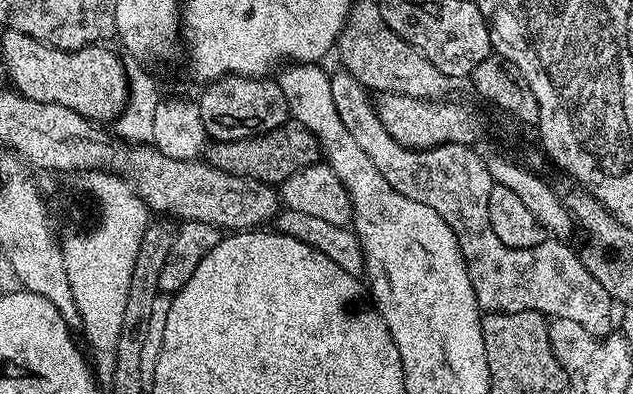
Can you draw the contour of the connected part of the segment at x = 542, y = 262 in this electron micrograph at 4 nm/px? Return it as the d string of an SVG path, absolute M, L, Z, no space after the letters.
M345 71L335 72L330 78L330 86L332 87L332 103L336 103L336 111L340 111L340 123L344 123L344 127L348 127L348 135L352 135L352 139L356 139L356 143L368 154L368 159L372 159L372 163L376 163L376 171L380 171L380 175L384 175L384 179L388 179L388 183L392 183L392 187L396 187L396 191L400 191L400 195L404 195L408 199L416 199L416 203L424 203L428 207L432 207L432 211L436 211L436 215L440 215L440 219L444 219L444 223L448 223L448 227L452 227L452 231L456 235L456 239L460 243L460 251L464 255L464 263L468 267L468 279L472 279L472 291L476 291L476 299L478 300L479 309L486 313L519 313L520 311L536 311L543 313L547 319L559 317L560 319L572 319L575 323L580 323L580 327L584 327L584 331L588 331L593 337L604 337L611 332L612 326L616 321L616 309L610 300L608 291L604 291L604 287L600 287L600 283L596 283L596 279L592 279L592 271L588 271L588 267L584 267L581 256L577 252L574 253L571 247L565 241L555 241L547 239L541 241L536 247L528 247L527 249L513 249L512 247L504 247L504 243L500 243L500 239L496 239L496 231L492 231L492 223L488 219L488 195L494 190L494 180L492 175L488 175L488 167L484 160L483 154L478 154L477 148L468 145L437 145L431 149L409 149L392 139L392 135L388 135L388 131L384 127L384 123L378 118L378 110L373 100L369 101L368 91L358 82L353 75Z

